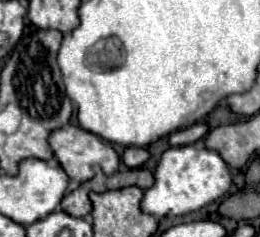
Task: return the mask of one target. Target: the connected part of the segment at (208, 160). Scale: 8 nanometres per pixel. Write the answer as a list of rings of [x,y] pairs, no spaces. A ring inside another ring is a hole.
[[[203,140],[194,144],[169,148],[157,168],[155,168],[155,184],[145,190],[141,200],[141,210],[155,216],[183,216],[195,212],[219,198],[223,198],[231,188],[231,172],[227,162],[219,156],[219,152],[205,147]]]

